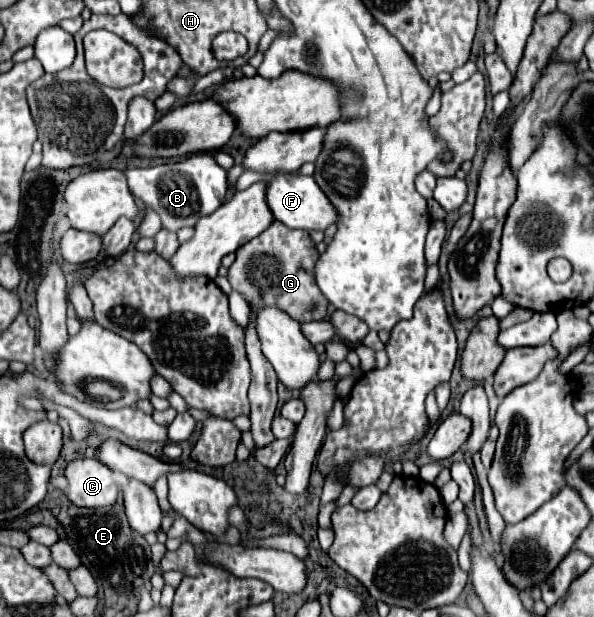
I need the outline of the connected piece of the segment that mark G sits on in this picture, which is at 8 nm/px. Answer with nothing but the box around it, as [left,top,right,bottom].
[228,220,328,324]

